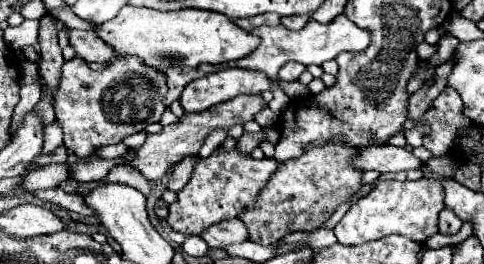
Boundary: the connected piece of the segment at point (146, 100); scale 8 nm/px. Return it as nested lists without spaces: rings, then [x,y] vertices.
[[[134,55],[116,57],[108,63],[102,71],[92,71],[86,61],[74,57],[62,65],[62,81],[58,93],[54,97],[54,111],[56,119],[62,123],[64,129],[64,145],[76,157],[92,157],[96,149],[120,143],[124,137],[144,131],[150,123],[158,123],[164,113],[164,99],[166,99],[166,75],[162,71],[146,67],[142,59],[134,59]]]

